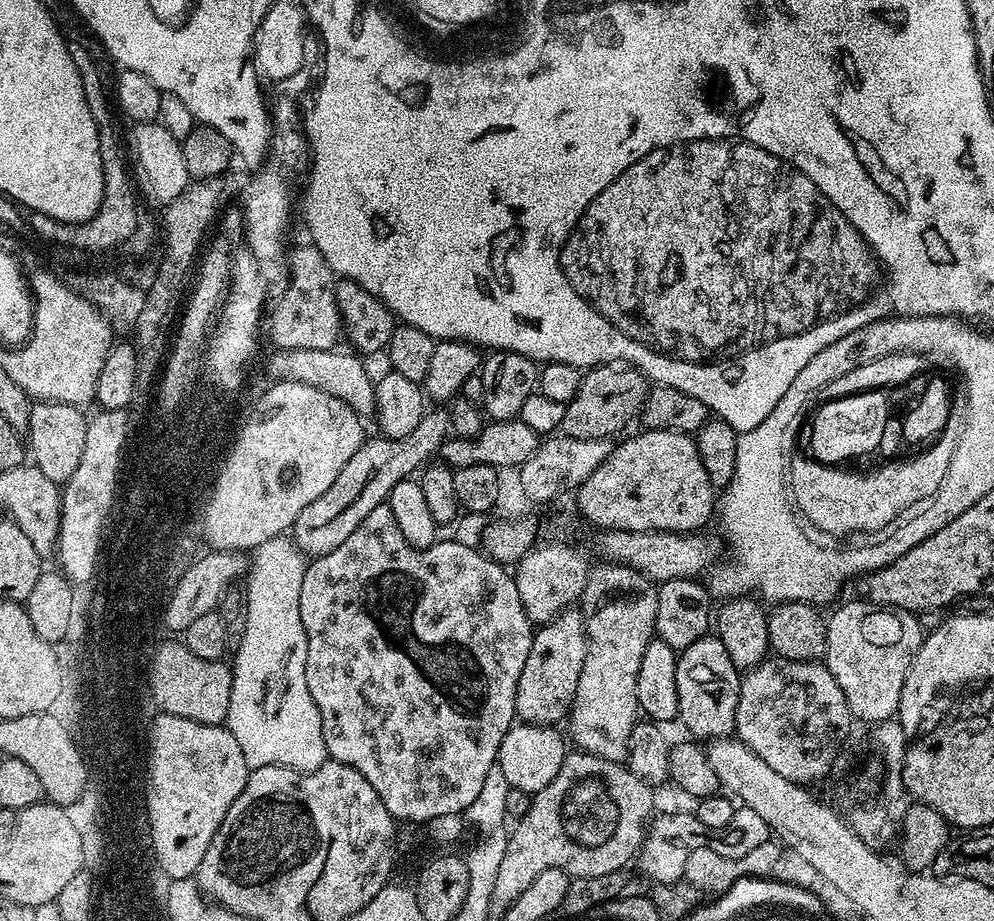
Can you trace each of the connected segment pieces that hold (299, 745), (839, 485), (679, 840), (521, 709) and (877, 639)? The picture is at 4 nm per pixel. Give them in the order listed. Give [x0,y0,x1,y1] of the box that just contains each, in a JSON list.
[[226,535,329,772],[786,410,965,536],[638,806,770,885],[516,606,588,726],[823,599,925,726]]

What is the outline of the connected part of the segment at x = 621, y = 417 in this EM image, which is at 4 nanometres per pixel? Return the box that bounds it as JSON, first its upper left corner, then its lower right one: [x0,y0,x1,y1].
[563,365,649,440]

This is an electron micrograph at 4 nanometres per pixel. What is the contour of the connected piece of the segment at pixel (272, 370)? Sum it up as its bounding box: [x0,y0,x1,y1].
[268,348,376,418]

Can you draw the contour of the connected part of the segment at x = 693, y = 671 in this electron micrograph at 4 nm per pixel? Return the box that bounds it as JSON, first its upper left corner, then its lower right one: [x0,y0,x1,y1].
[676,634,742,742]

